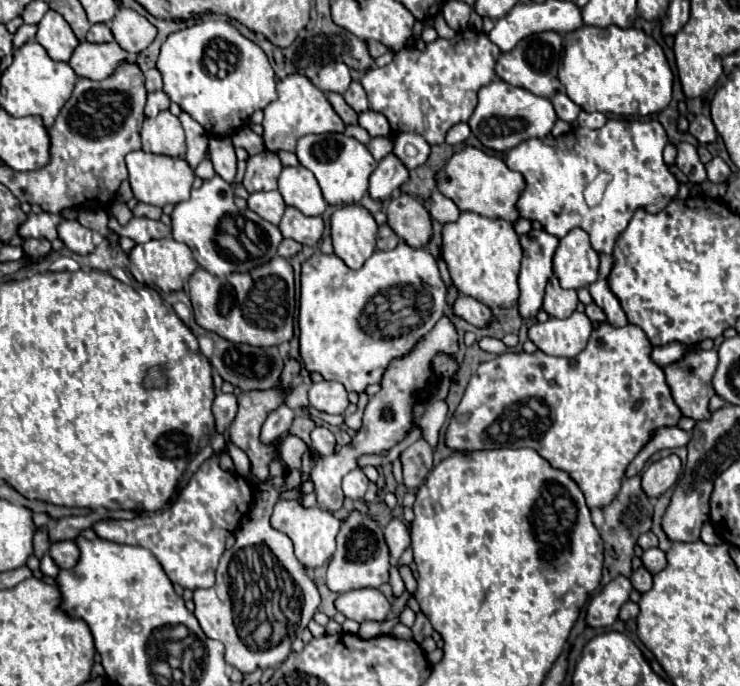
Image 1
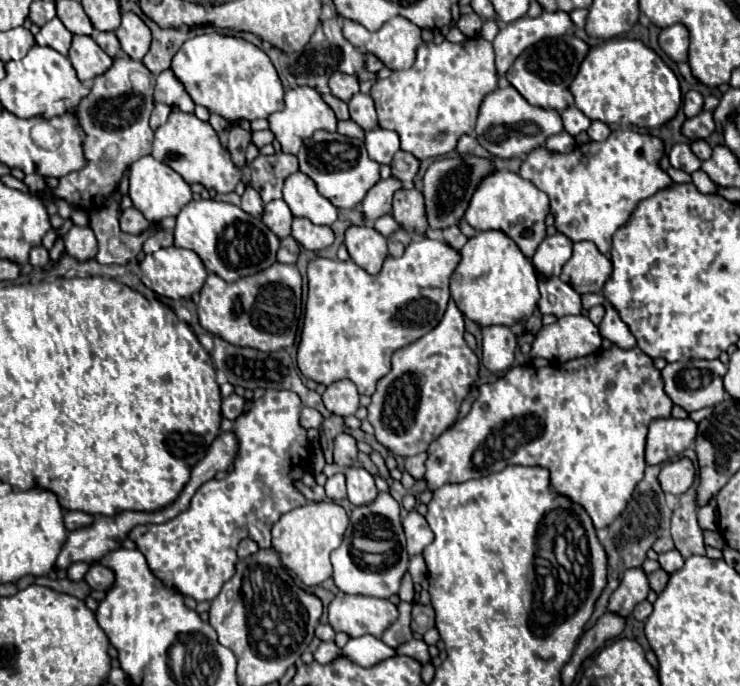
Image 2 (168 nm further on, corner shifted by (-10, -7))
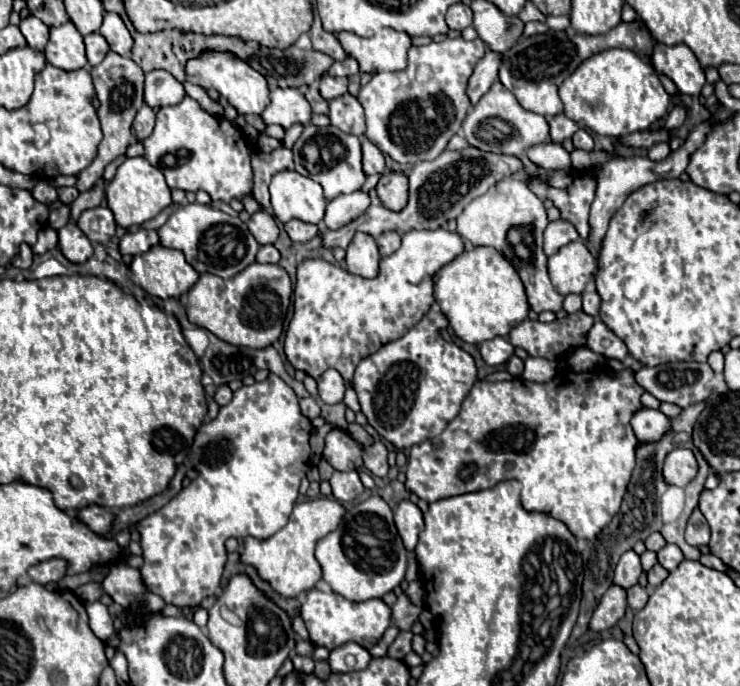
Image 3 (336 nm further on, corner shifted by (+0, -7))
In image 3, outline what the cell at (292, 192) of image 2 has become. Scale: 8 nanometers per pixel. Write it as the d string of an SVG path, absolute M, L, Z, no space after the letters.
M282 170L274 174L270 182L270 198L274 218L280 222L298 218L310 224L318 224L326 212L322 186L294 170Z

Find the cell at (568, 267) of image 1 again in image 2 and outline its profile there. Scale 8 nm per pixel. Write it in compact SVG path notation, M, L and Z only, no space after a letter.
M576 242L572 258L562 266L560 280L570 284L578 294L600 292L612 274L612 262L592 242Z

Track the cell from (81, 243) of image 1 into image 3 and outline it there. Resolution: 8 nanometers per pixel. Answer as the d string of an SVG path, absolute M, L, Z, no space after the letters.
M68 222L64 228L58 230L58 246L62 254L74 264L86 262L92 256L90 240L86 238L86 234L82 234L82 230L74 222Z

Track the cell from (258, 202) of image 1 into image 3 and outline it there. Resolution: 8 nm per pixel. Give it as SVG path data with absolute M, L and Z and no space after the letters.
M258 210L256 214L250 216L248 230L254 234L258 244L262 244L262 246L274 244L278 240L278 232L280 232L276 226L276 218L266 210Z

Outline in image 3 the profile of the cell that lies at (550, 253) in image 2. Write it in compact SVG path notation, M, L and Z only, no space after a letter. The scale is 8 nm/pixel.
M566 220L550 222L544 232L544 252L546 252L546 256L552 256L562 246L566 246L574 240L578 240L578 232L570 222L566 222Z

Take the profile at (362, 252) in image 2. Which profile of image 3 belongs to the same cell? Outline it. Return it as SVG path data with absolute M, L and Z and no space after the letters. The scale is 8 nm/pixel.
M354 234L350 246L346 248L346 270L362 276L362 278L374 278L378 274L378 246L370 234Z

